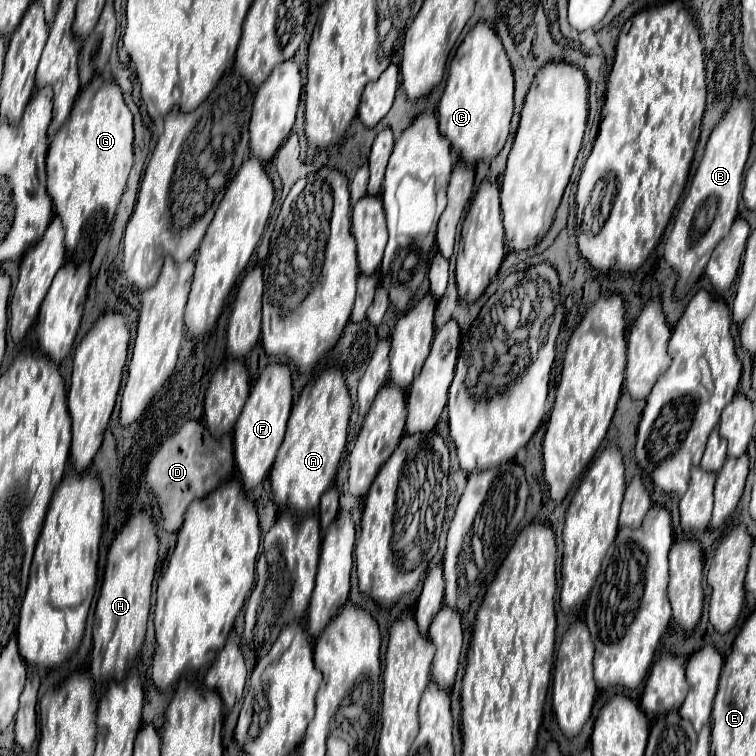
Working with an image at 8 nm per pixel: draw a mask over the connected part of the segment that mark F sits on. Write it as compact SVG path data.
M270 363L260 373L256 385L252 387L250 397L248 397L248 401L238 417L236 429L234 429L234 461L236 461L236 453L238 453L236 467L240 471L244 491L252 491L268 475L268 471L276 459L278 447L284 441L290 409L292 409L290 369L280 363Z

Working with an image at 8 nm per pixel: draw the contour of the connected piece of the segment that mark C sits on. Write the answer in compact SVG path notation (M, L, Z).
M480 21L456 49L456 55L454 55L450 67L452 67L452 73L448 75L446 89L444 89L440 105L438 105L440 133L450 141L450 145L458 151L458 155L464 163L474 165L476 161L494 159L502 151L502 147L508 139L510 121L512 121L512 113L514 113L514 75L512 75L512 67L510 67L508 55L504 51L504 45L502 45L500 37L496 35L496 31L490 25L486 25L484 21Z

